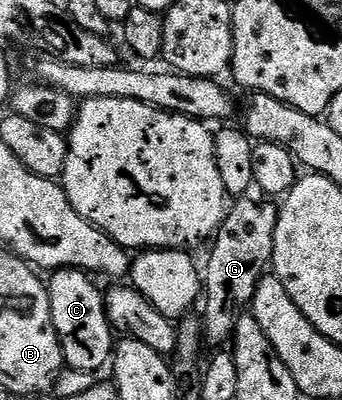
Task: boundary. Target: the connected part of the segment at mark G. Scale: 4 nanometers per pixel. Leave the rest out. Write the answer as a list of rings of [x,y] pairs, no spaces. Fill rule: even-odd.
[[[259,192],[234,199],[213,235],[207,270],[205,266],[205,297],[201,302],[203,337],[208,347],[232,341],[237,320],[244,317],[257,292],[257,284],[265,277],[273,256],[273,236],[279,219],[279,206],[271,202],[274,201],[265,200]]]

